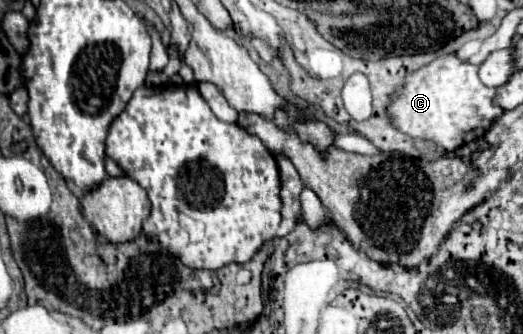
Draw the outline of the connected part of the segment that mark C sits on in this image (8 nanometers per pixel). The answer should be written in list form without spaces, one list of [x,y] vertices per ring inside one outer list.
[[[448,54],[410,74],[406,86],[392,98],[388,112],[404,134],[430,140],[438,148],[454,152],[460,146],[482,138],[490,124],[504,112],[492,104],[494,94],[494,88],[486,88],[480,82],[478,66],[466,64],[458,56]]]

